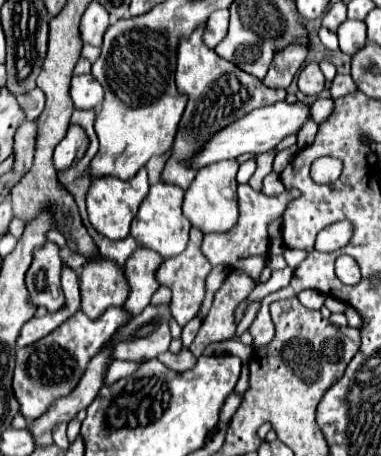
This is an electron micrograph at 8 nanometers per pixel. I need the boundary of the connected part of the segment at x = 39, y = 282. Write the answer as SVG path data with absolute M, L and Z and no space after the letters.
M46 243L42 249L36 249L32 267L26 273L26 287L34 305L44 305L48 311L62 307L64 293L60 287L60 271L62 259L58 245Z

